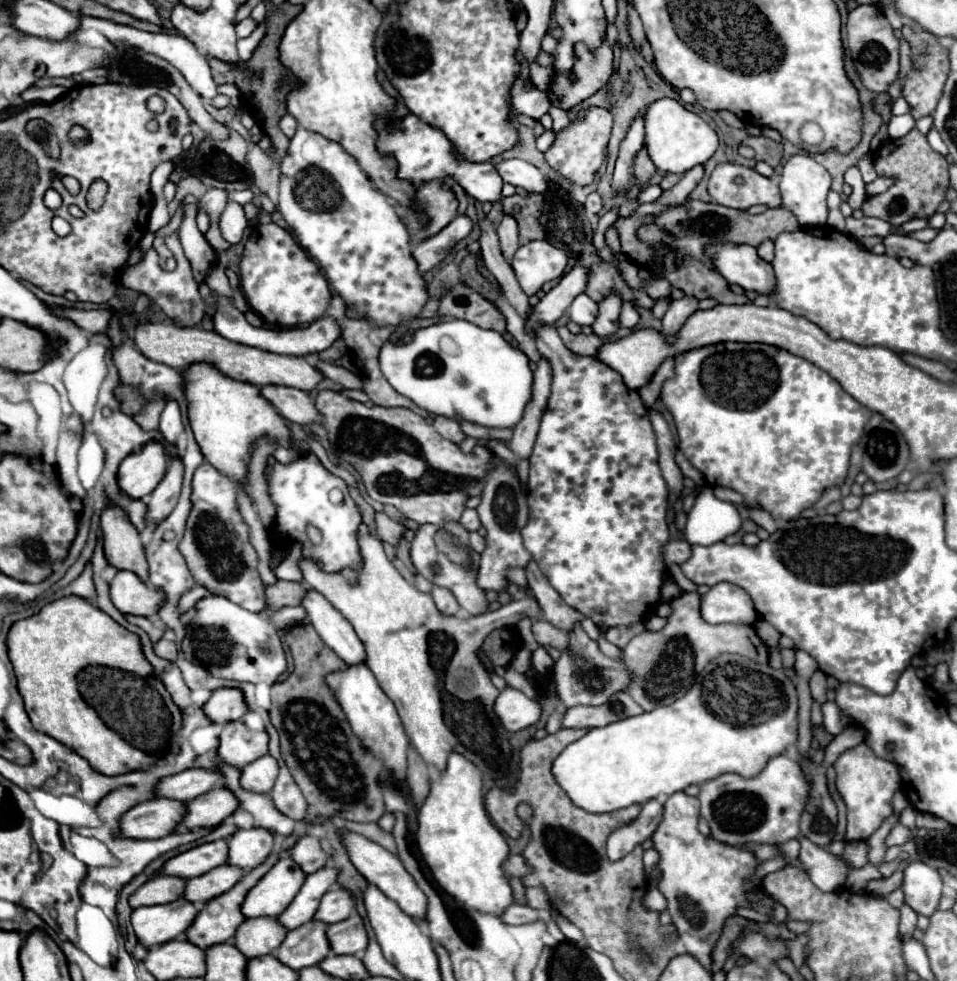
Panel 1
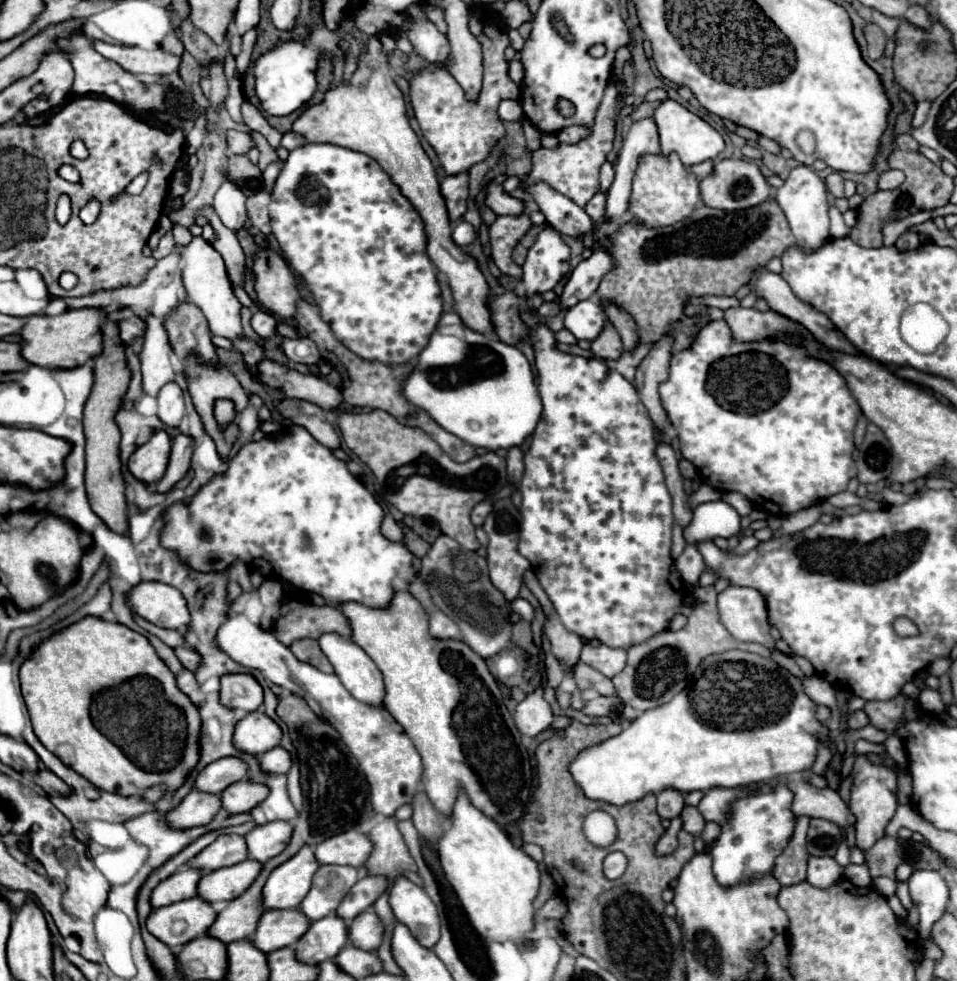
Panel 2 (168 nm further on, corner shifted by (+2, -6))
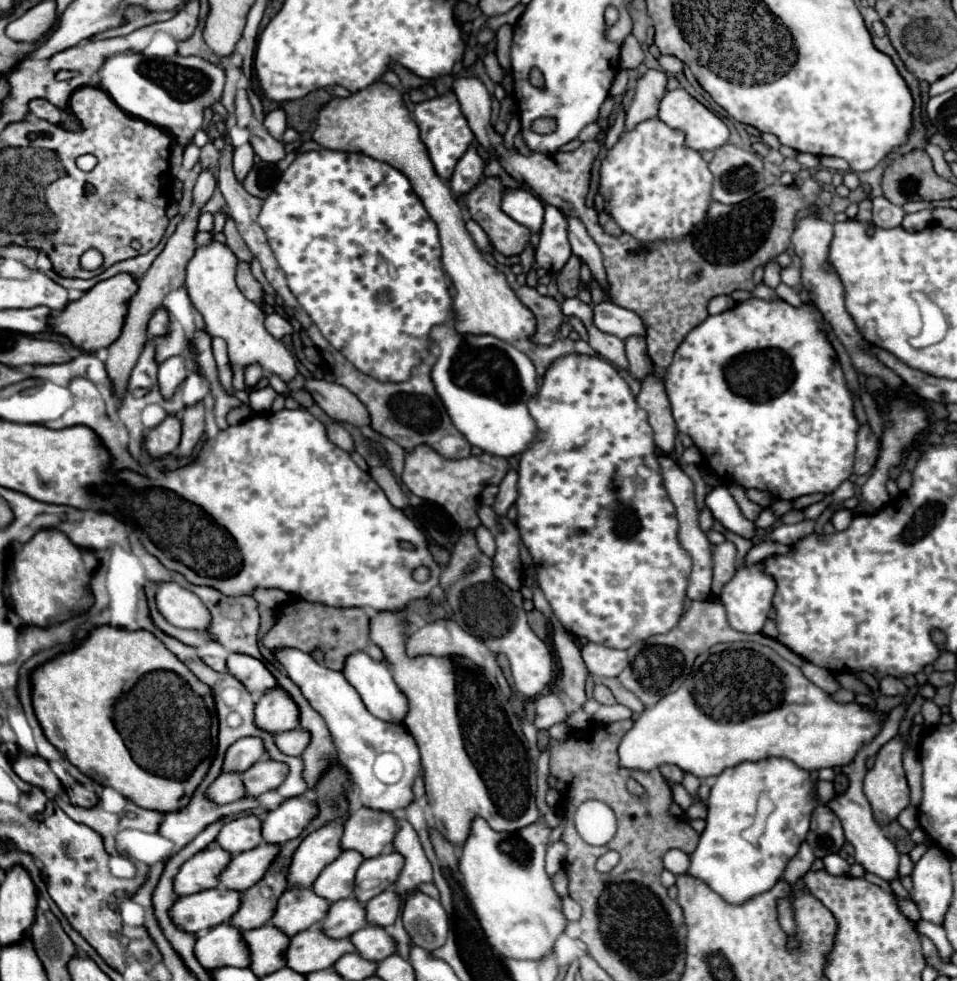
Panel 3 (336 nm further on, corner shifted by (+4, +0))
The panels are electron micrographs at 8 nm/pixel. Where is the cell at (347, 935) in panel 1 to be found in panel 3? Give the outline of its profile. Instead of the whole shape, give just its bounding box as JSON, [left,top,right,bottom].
[365,889,399,927]

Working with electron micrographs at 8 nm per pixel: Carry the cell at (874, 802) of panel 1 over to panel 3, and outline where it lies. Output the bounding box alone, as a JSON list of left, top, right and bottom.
[863,737,909,825]

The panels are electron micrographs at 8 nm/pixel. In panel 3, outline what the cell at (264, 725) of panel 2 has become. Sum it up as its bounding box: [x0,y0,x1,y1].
[255,687,297,735]

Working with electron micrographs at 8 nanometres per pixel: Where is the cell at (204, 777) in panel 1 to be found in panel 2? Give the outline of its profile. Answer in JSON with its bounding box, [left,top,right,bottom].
[195,757,249,793]

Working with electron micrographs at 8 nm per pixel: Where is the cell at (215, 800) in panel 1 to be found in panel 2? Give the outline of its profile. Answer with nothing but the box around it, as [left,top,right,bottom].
[223,781,269,813]

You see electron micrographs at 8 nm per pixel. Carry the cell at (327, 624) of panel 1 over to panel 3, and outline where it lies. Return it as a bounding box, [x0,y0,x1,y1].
[343,651,407,723]

